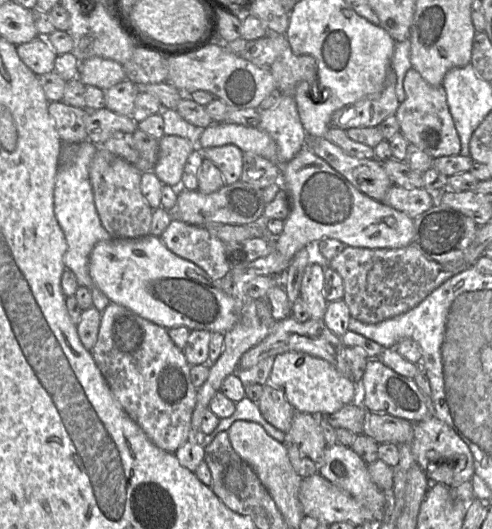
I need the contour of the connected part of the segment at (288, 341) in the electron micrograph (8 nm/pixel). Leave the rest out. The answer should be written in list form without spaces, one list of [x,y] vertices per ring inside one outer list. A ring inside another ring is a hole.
[[[292,315],[276,321],[274,327],[259,344],[246,351],[239,362],[238,369],[248,369],[260,361],[288,351],[302,352],[328,361],[341,375],[352,380],[352,373],[344,357],[344,345],[340,337],[335,335],[322,319],[308,319],[299,322]]]

